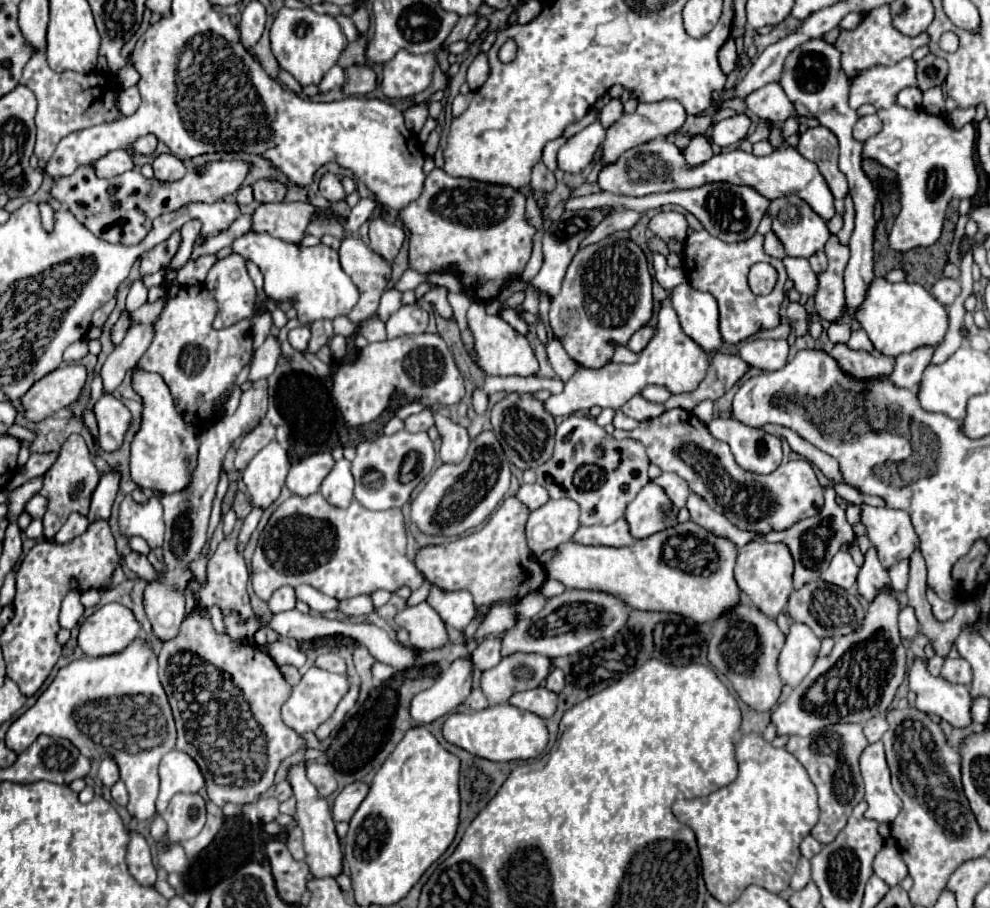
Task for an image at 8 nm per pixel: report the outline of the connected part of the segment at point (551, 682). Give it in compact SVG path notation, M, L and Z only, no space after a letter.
M553 668L551 672L549 672L549 676L547 676L547 684L545 684L549 690L553 690L553 692L561 692L563 690L563 686L565 686L565 678L563 678L563 670L559 670L559 668Z

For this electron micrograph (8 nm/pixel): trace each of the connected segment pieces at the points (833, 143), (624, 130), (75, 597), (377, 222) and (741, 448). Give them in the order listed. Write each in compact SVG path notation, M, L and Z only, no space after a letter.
M815 126L809 128L801 134L801 142L797 146L799 154L817 164L821 170L823 178L827 180L833 196L845 198L849 194L847 178L845 174L837 168L837 156L839 156L839 144L835 134L827 130L825 126Z
M663 100L663 102L655 102L655 104L641 102L635 112L623 114L617 122L613 122L607 128L607 138L605 138L603 150L601 150L601 164L603 166L615 164L615 162L619 162L623 152L627 152L627 150L631 150L635 146L641 146L641 144L645 144L649 140L665 138L669 134L675 134L683 126L685 118L687 118L685 108L677 100Z
M73 578L71 580L71 590L69 590L69 594L63 600L59 624L61 624L61 628L71 630L71 628L77 626L77 622L79 622L81 616L83 616L83 606L79 602L79 586L77 586L77 580Z
M375 218L369 222L369 240L371 250L391 262L405 240L405 232L399 226L385 222L383 218Z
M715 418L707 428L717 440L729 444L735 462L747 472L771 474L781 464L781 440L761 428L745 426L733 418Z

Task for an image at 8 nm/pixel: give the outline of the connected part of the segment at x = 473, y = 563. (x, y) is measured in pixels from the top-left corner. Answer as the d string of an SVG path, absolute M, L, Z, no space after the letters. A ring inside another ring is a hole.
M507 498L489 518L489 522L465 536L463 540L453 540L449 544L419 550L415 564L421 574L441 590L467 590L471 592L475 606L517 602L525 594L535 592L545 582L545 570L529 554L525 542L525 522L529 510L515 498Z

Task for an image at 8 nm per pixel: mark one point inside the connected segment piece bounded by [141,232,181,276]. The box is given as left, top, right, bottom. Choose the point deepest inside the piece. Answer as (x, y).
(158, 257)

